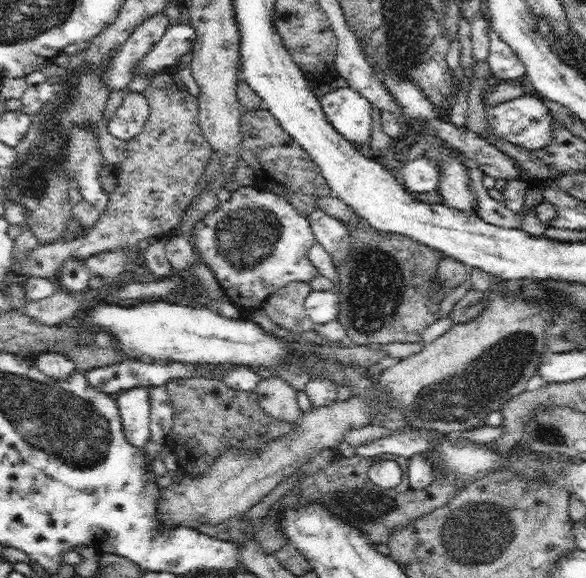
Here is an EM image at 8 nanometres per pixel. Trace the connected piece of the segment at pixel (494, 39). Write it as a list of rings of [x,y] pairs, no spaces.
[[[494,30],[489,31],[489,47],[486,62],[492,73],[493,81],[524,83],[528,80],[526,69],[512,48]]]

